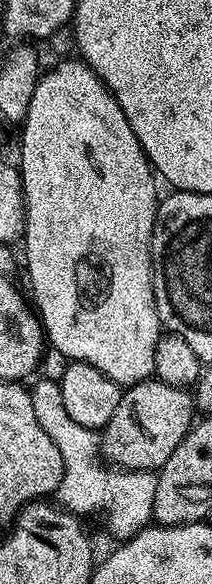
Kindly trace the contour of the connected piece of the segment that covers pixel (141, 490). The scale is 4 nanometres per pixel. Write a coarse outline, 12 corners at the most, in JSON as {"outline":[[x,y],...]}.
{"outline":[[53,377],[29,392],[60,448],[57,505],[118,544],[151,525],[157,473],[107,468]]}

